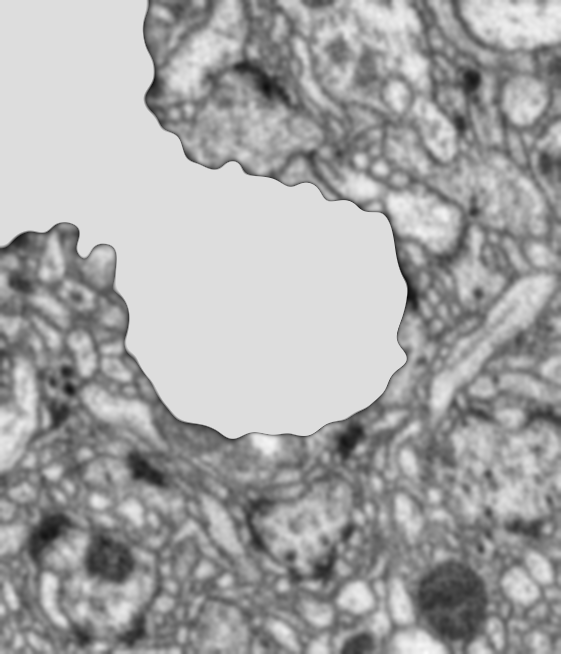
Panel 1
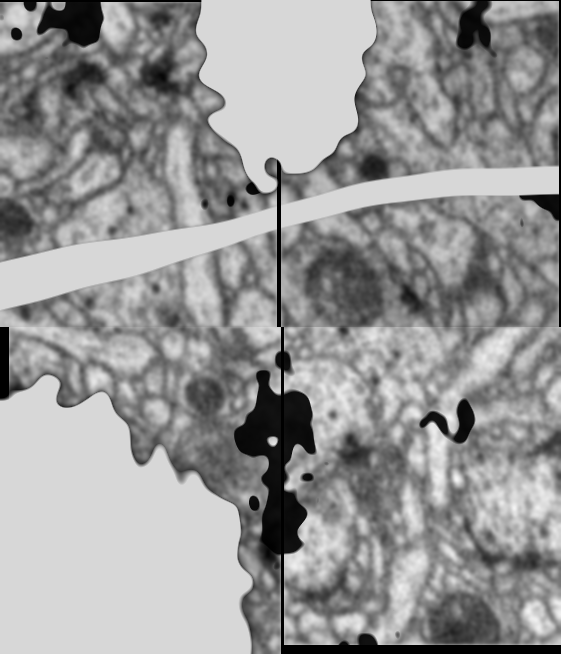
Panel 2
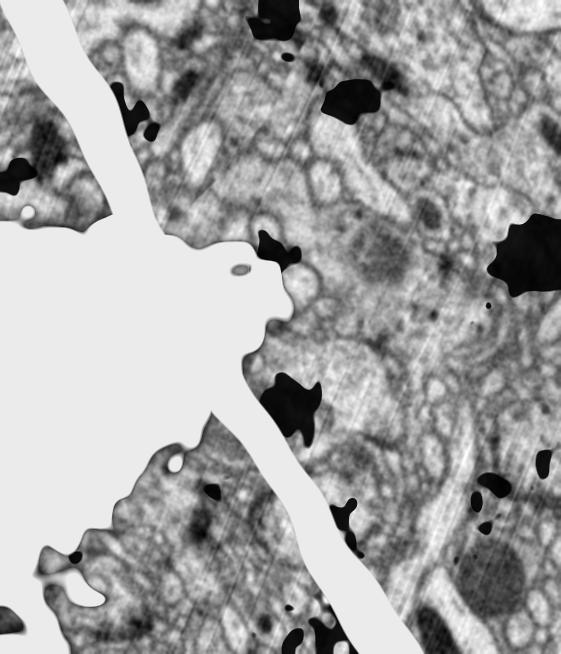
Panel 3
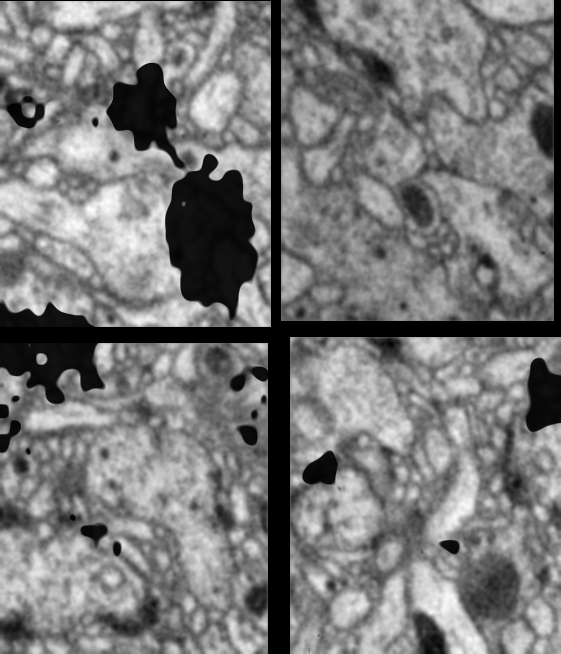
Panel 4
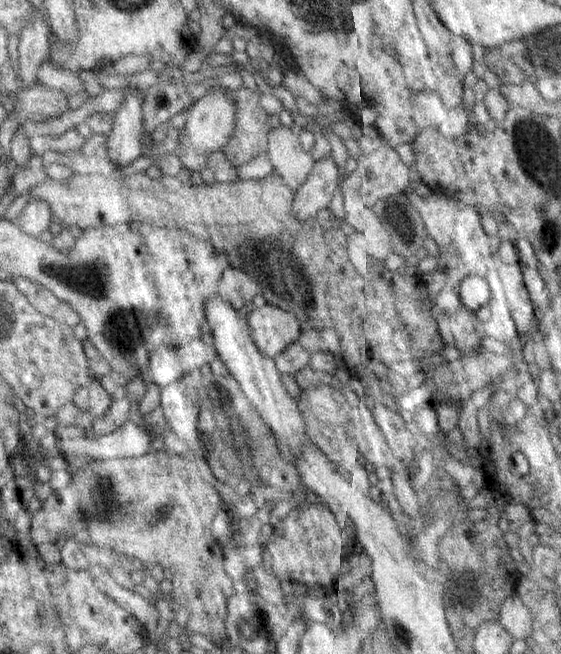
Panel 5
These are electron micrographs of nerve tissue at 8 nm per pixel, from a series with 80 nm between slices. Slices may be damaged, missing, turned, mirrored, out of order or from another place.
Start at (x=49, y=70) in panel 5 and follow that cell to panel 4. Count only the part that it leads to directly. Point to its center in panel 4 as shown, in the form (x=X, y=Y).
(x=108, y=59)

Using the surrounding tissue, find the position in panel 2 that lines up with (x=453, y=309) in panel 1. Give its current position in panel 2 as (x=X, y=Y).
(x=452, y=319)

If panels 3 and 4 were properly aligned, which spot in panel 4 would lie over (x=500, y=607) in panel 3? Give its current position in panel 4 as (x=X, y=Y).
(x=497, y=617)

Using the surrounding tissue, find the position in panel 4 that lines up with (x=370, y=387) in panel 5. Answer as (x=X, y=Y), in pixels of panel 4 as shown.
(x=402, y=382)

